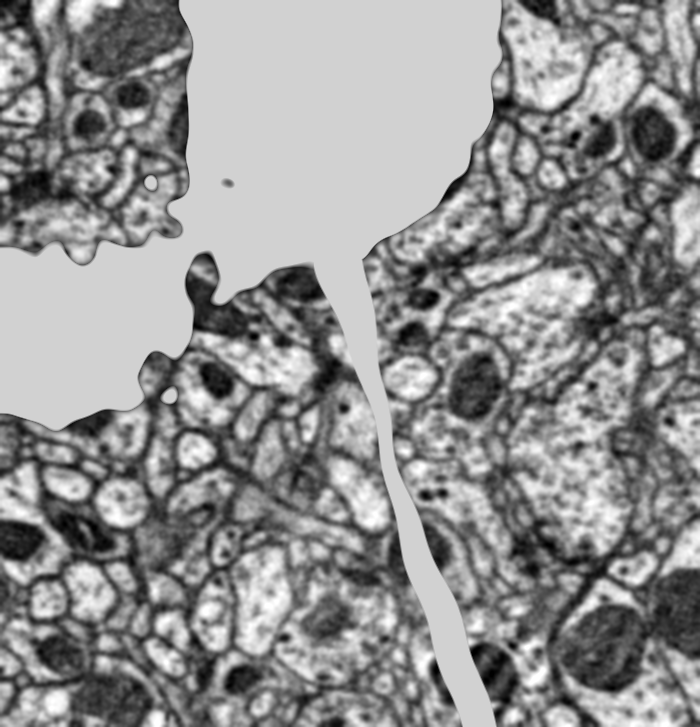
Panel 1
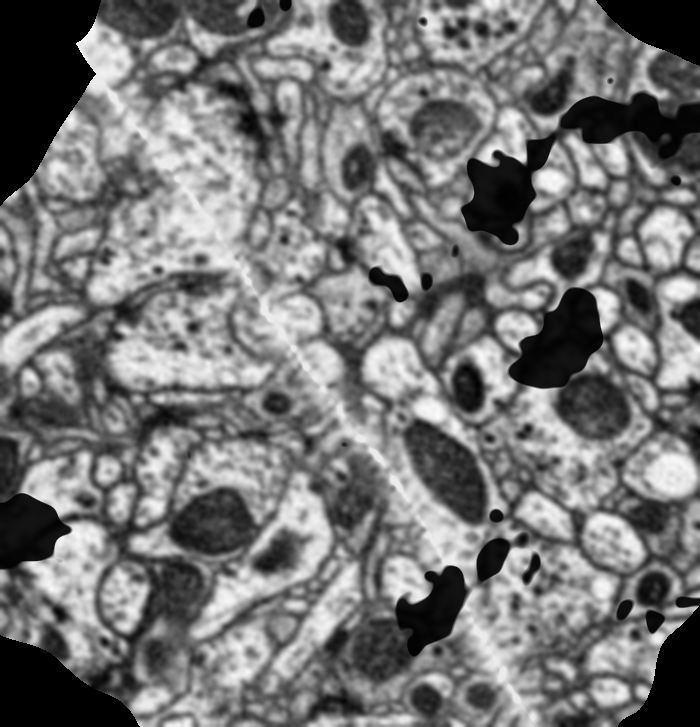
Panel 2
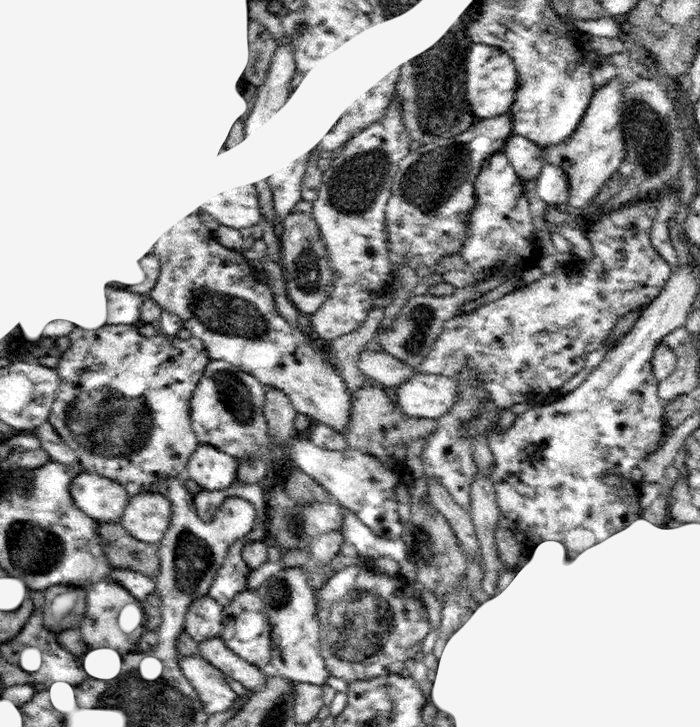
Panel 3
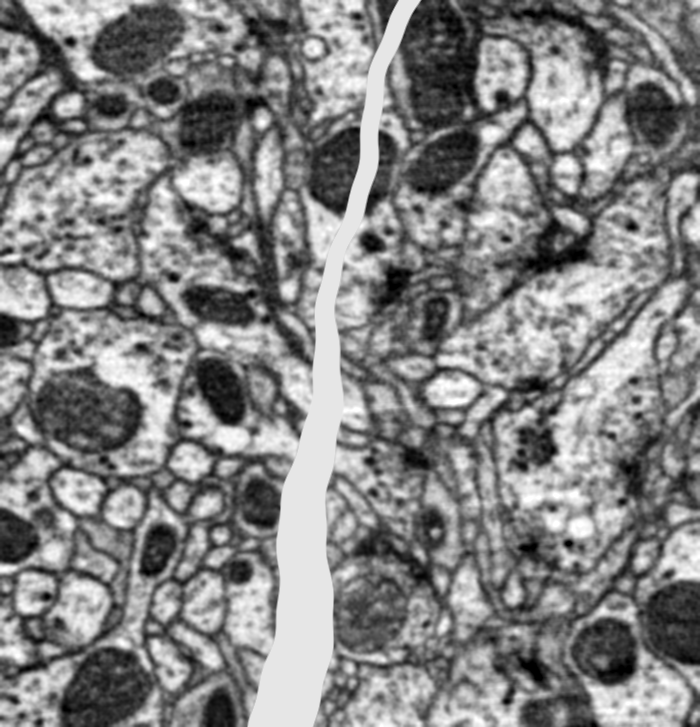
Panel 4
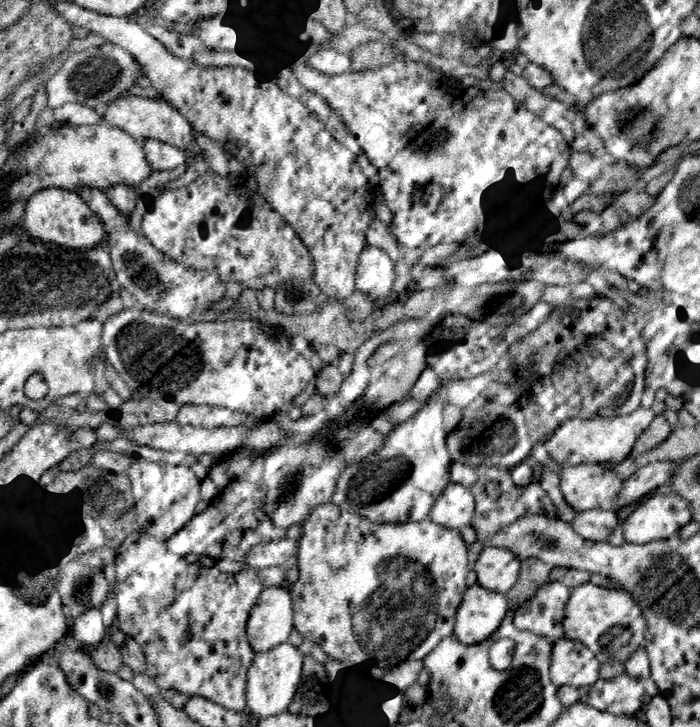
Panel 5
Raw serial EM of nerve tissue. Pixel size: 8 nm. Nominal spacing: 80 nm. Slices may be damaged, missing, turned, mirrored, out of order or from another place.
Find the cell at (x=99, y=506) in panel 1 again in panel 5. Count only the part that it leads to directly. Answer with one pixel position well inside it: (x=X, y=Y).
(x=498, y=568)

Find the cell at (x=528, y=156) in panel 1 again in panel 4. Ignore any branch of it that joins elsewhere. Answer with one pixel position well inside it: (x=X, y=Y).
(x=530, y=142)

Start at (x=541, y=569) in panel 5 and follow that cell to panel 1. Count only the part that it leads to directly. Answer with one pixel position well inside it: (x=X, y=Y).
(x=84, y=529)

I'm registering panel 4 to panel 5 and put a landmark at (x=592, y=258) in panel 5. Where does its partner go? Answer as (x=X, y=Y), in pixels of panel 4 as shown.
(x=477, y=606)

